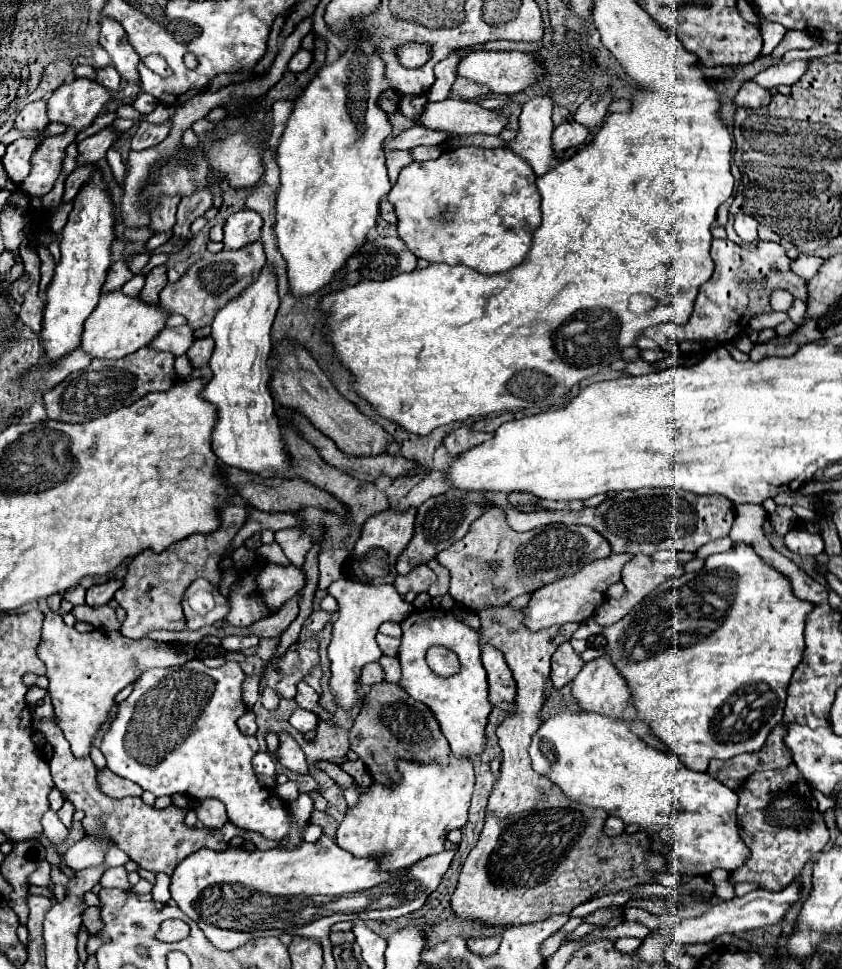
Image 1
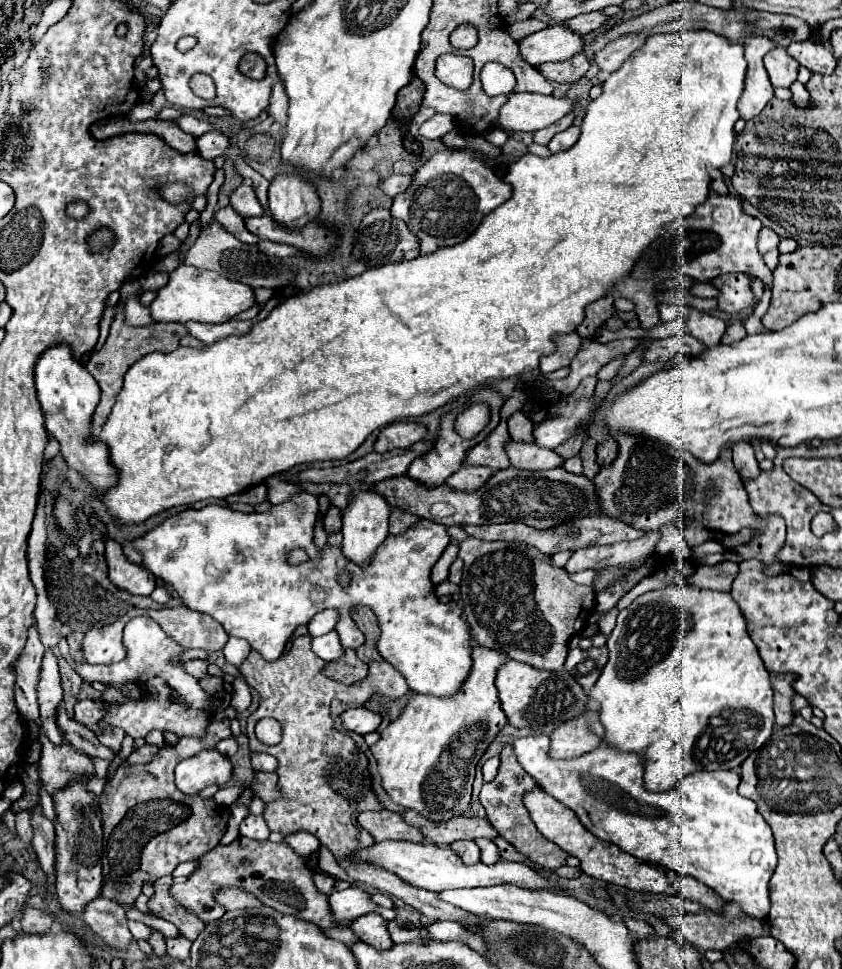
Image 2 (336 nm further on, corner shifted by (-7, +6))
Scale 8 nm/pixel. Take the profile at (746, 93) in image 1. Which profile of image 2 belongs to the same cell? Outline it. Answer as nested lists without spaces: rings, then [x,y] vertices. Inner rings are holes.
[[[776,47],[764,57],[764,67],[774,87],[790,87],[798,75],[798,61],[786,53],[786,47]]]

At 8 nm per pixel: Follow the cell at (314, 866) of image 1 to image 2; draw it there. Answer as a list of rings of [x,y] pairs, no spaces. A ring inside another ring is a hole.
[[[382,841],[370,849],[364,849],[362,853],[354,853],[352,861],[366,861],[370,865],[378,865],[380,869],[398,875],[408,885],[414,885],[416,889],[426,889],[426,891],[446,891],[446,889],[460,889],[460,887],[488,887],[488,885],[498,885],[498,883],[516,883],[526,889],[552,889],[554,887],[554,881],[540,877],[536,871],[532,871],[524,863],[500,861],[496,865],[476,863],[474,867],[466,867],[462,859],[450,847],[440,847],[440,845],[426,843],[426,841],[422,843]]]

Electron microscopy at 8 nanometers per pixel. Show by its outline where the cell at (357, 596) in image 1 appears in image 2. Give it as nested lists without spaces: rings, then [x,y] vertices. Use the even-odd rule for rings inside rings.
[[[366,489],[356,491],[348,509],[344,511],[344,527],[342,527],[342,535],[344,535],[342,553],[344,553],[344,557],[356,561],[356,565],[366,567],[372,561],[376,549],[388,537],[388,515],[390,515],[388,503],[378,493],[372,493]]]

